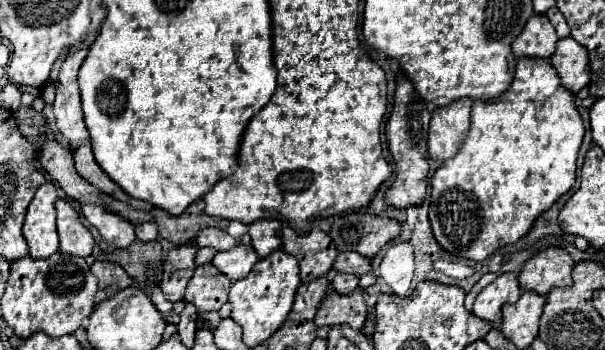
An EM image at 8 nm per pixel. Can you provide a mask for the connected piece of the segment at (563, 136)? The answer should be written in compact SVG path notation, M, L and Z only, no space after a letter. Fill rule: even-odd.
M521 57L515 79L505 97L495 101L473 101L471 127L453 159L447 159L431 179L429 223L435 241L447 253L471 261L483 261L493 251L525 237L535 219L565 195L577 177L577 153L583 141L583 121L573 103L573 93L561 87L557 73L543 59Z

